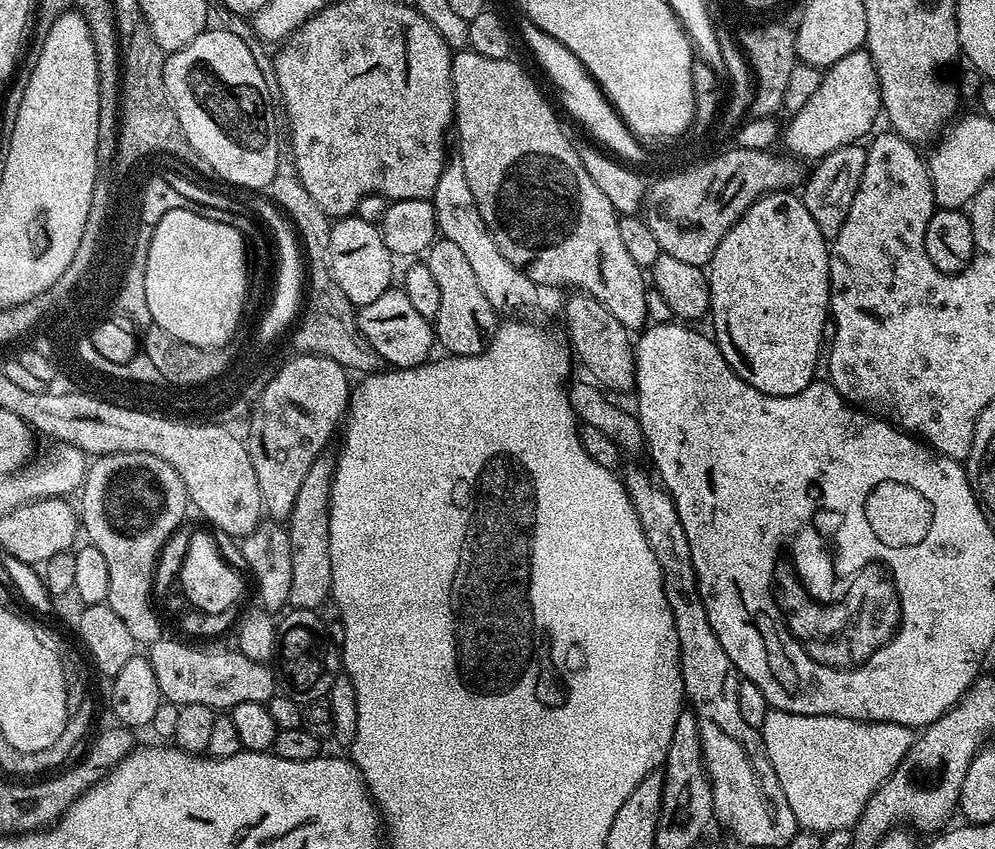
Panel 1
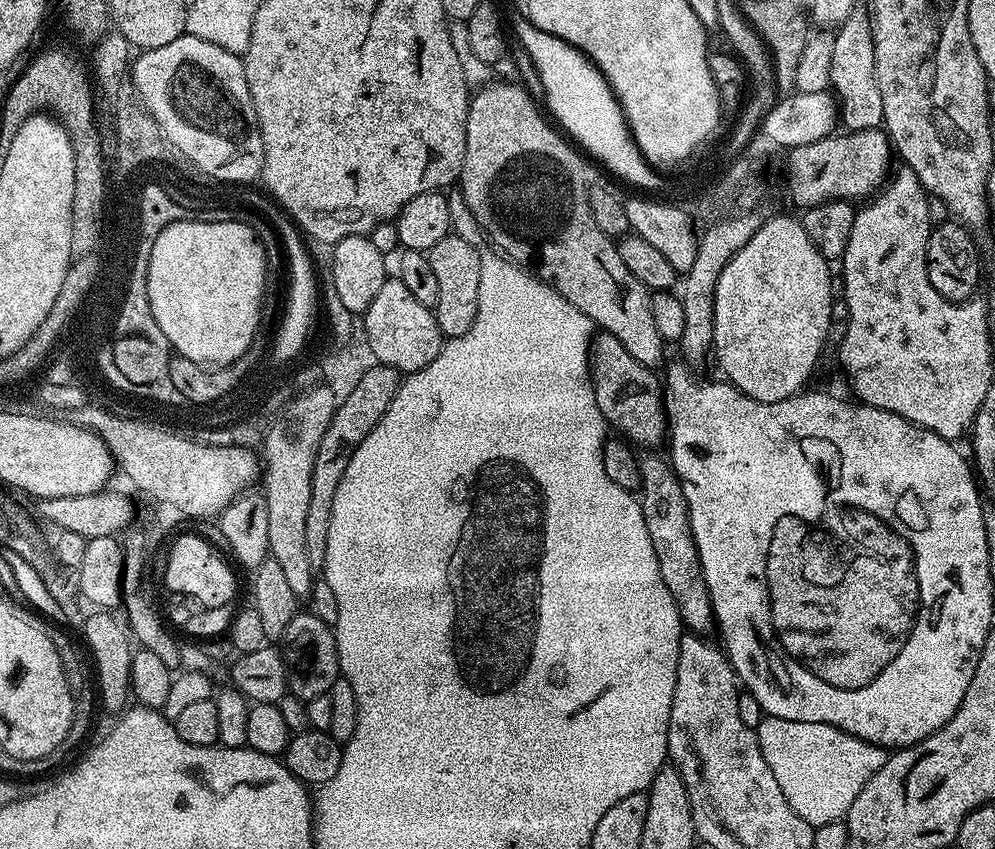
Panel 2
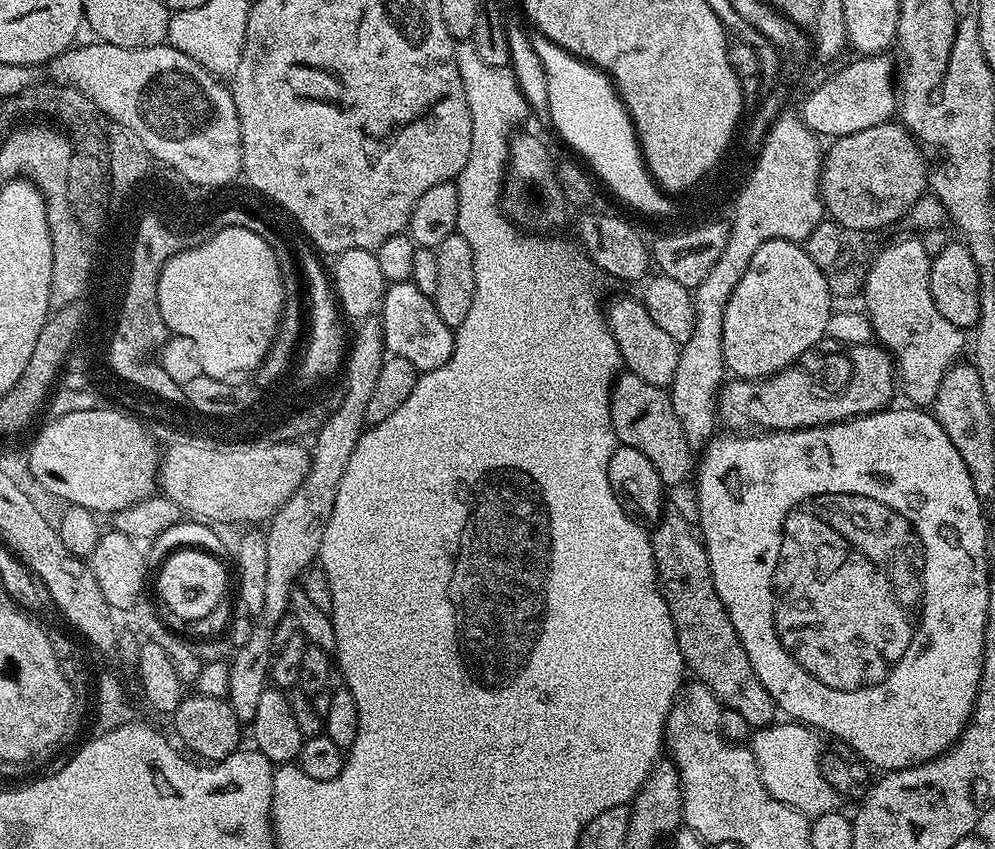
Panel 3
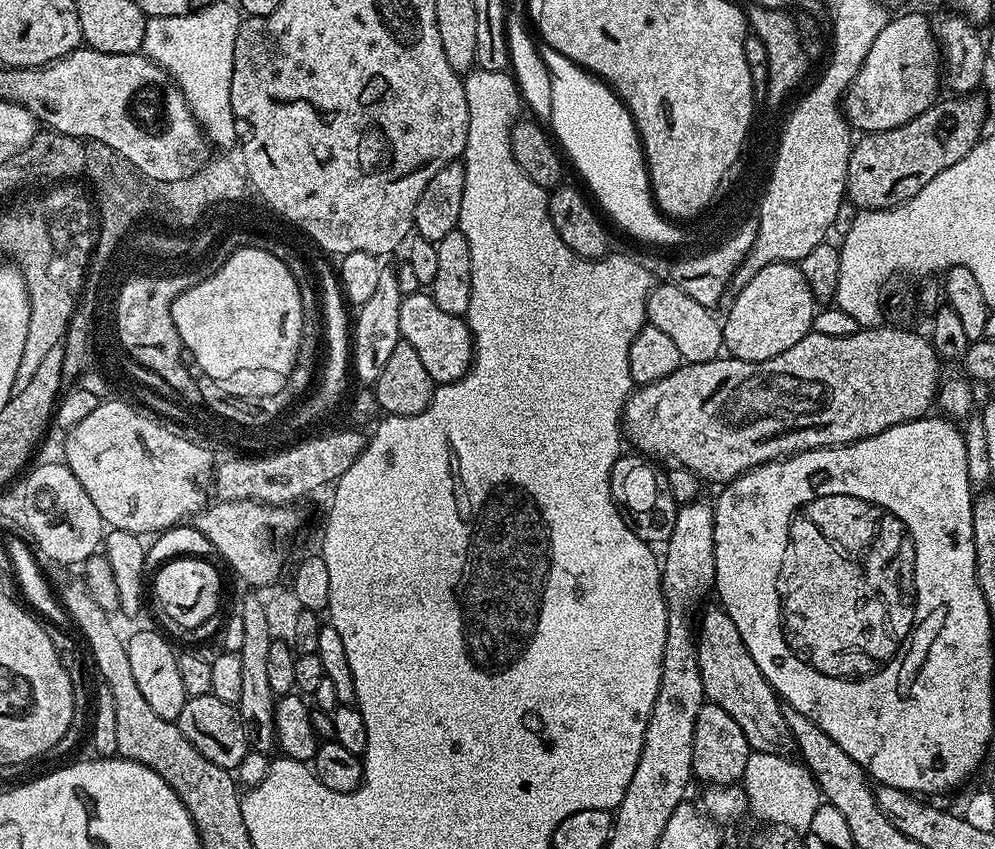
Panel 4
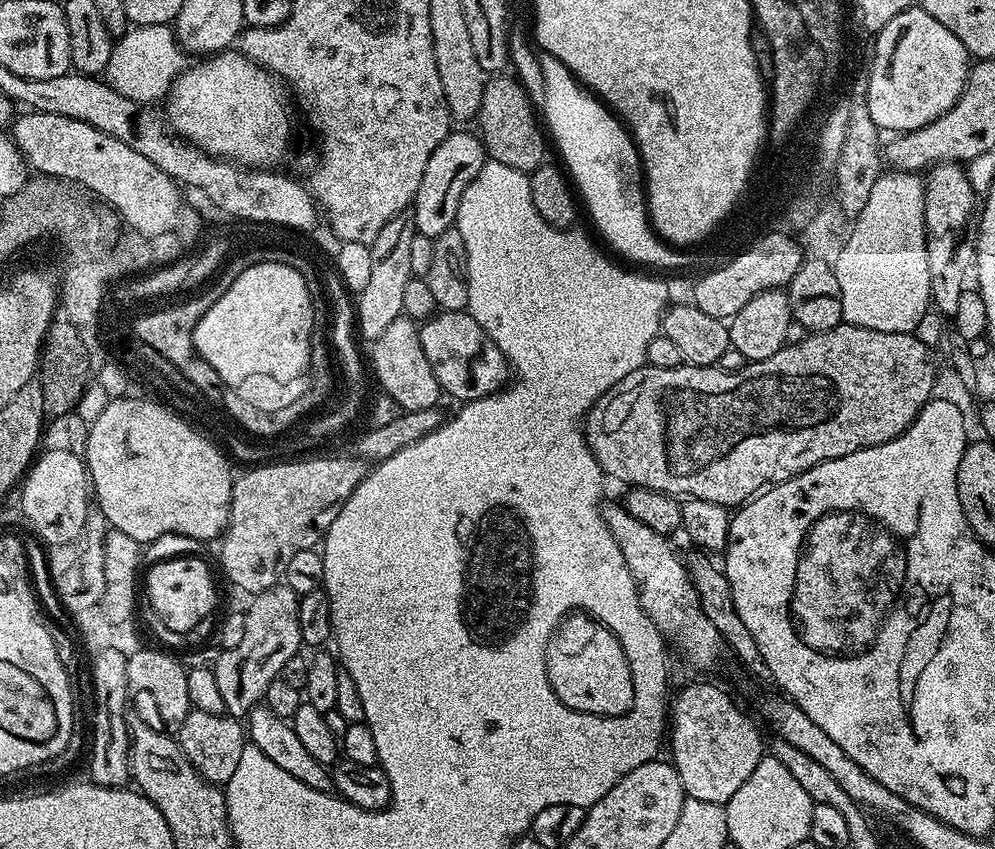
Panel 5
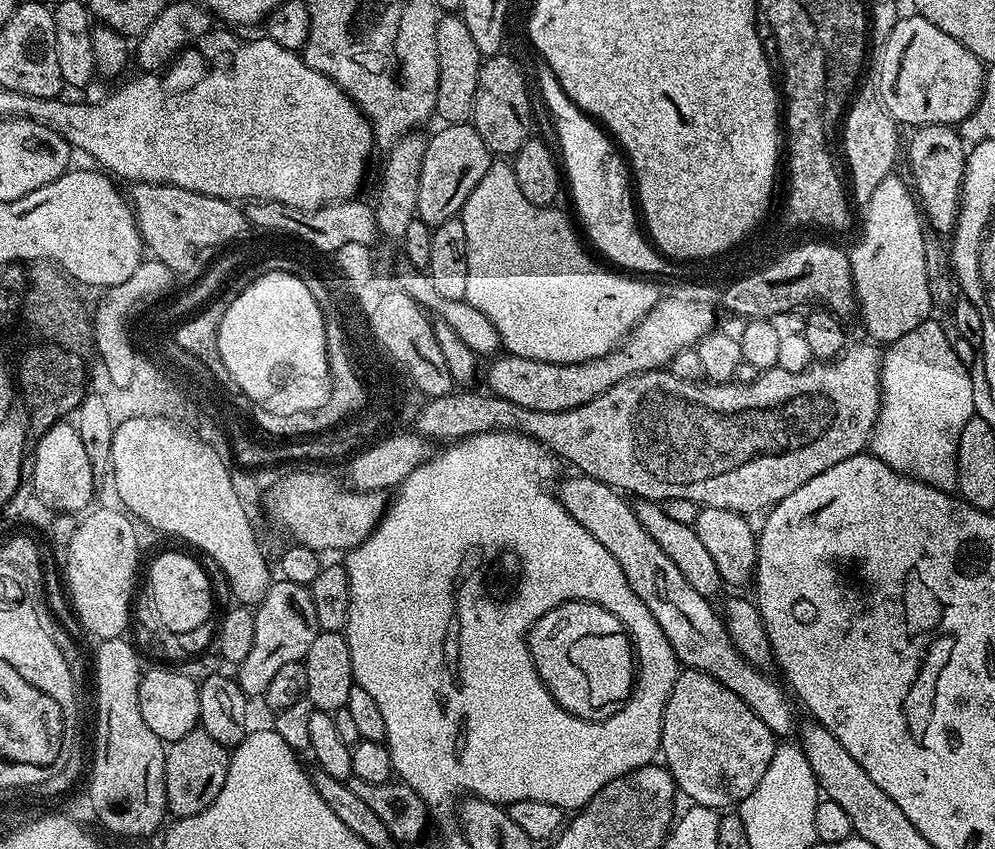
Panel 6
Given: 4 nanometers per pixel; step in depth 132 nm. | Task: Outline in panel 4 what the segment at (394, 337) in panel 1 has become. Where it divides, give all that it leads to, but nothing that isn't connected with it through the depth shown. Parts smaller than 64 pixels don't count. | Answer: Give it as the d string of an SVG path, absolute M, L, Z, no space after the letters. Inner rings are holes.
M419 290L405 296L402 310L398 310L398 326L401 341L414 346L422 366L426 366L426 374L437 385L453 384L466 375L472 364L474 337L464 316L446 314L427 291Z

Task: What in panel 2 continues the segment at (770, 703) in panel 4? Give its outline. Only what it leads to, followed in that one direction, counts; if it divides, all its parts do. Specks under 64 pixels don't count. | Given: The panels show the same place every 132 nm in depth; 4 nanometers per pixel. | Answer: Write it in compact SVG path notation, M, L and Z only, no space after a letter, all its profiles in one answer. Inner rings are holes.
M648 450L639 457L640 487L638 489L638 506L646 518L646 530L662 570L662 578L674 598L676 608L680 611L680 622L685 629L696 634L708 634L716 628L716 615L712 612L710 590L702 574L694 534L690 526L690 514L686 494L678 482L672 465L659 451Z

